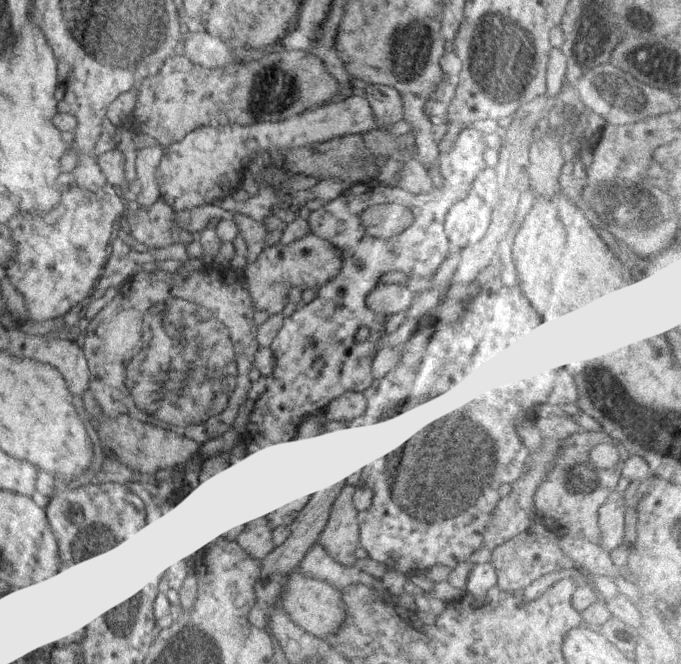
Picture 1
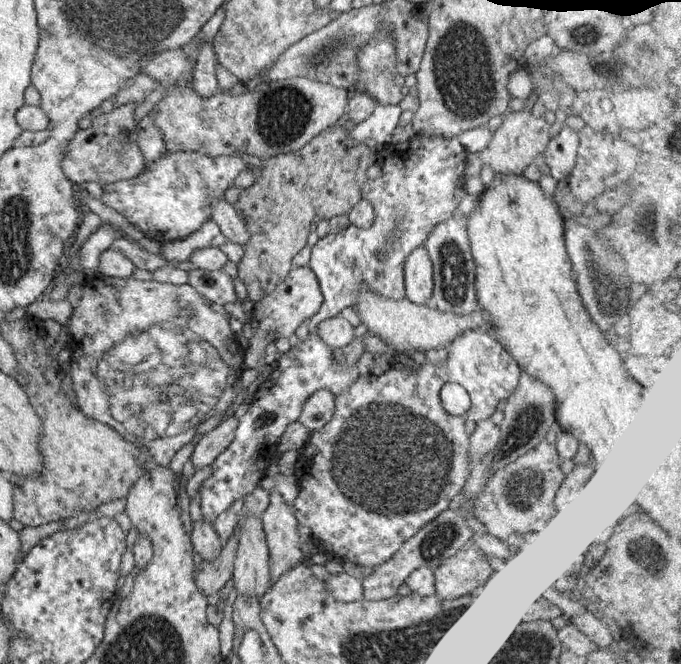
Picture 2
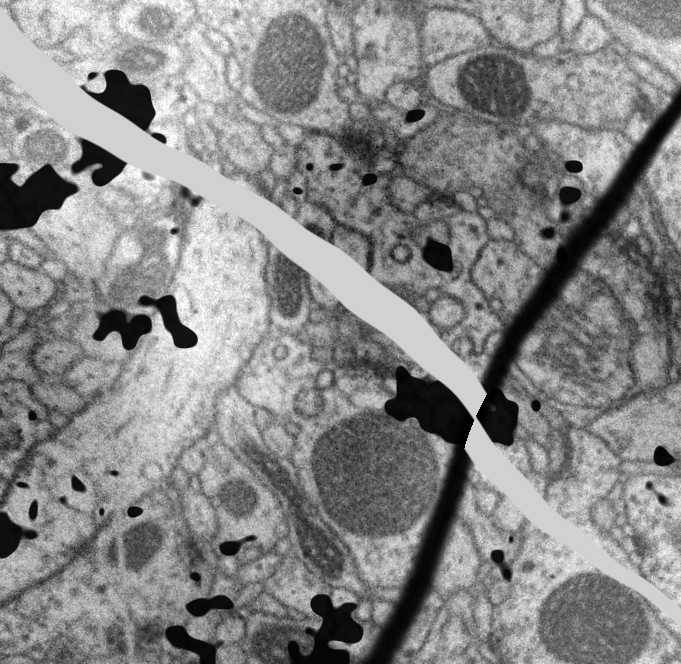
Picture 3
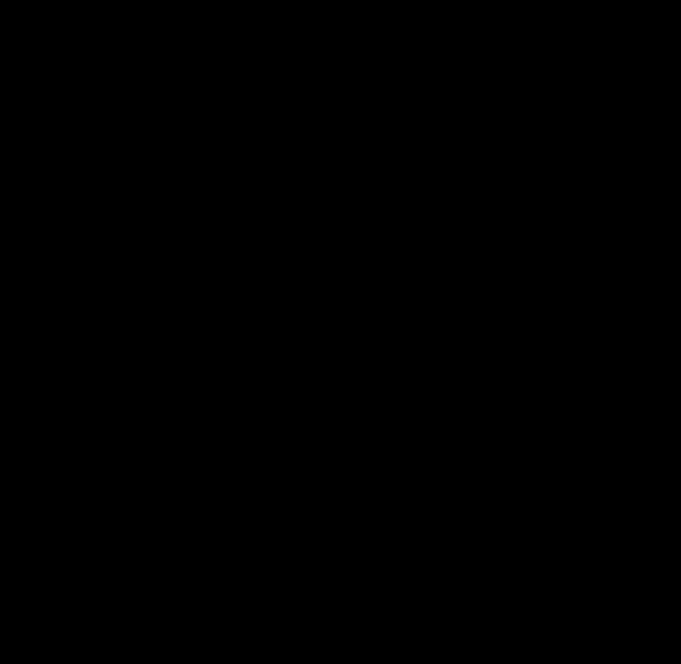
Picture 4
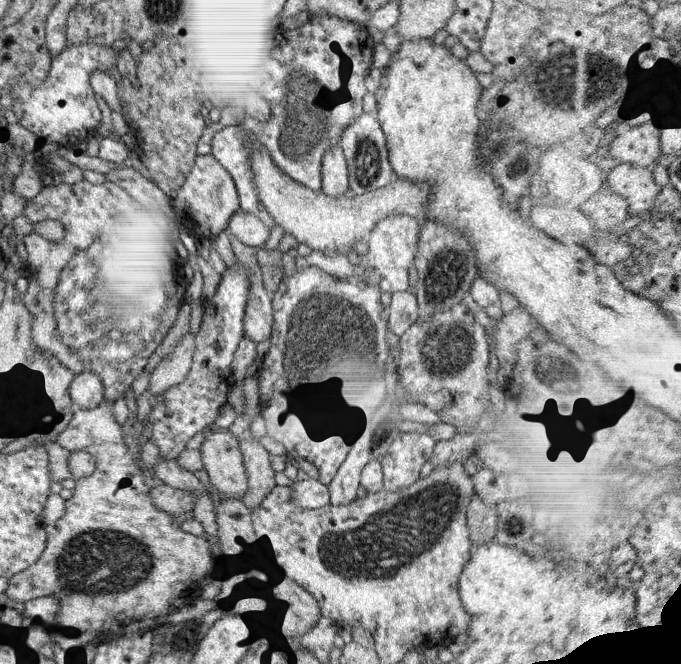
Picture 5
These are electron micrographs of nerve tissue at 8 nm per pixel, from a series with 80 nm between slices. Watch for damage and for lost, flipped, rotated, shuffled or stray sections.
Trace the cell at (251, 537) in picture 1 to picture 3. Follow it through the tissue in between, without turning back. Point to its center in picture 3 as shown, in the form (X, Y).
(512, 515)

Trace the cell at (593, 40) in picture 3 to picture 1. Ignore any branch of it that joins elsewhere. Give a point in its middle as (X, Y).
(200, 50)

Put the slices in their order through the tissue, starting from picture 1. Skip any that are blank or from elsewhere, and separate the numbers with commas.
1, 3, 2, 5

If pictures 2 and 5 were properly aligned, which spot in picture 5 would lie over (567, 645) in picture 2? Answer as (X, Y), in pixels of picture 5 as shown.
(479, 492)

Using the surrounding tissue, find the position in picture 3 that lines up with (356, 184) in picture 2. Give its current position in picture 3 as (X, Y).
(418, 163)

